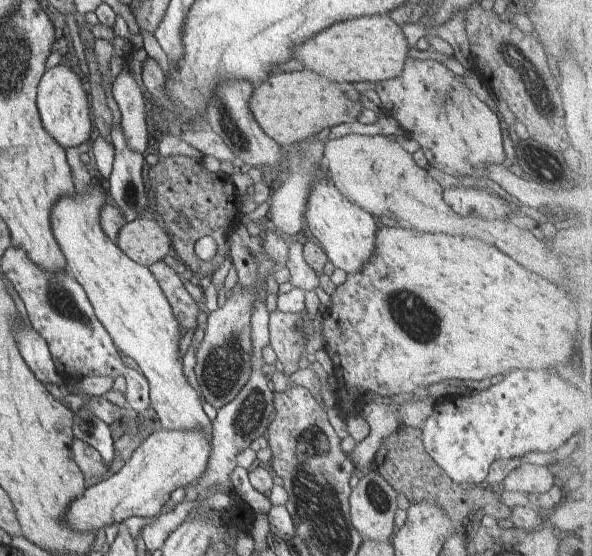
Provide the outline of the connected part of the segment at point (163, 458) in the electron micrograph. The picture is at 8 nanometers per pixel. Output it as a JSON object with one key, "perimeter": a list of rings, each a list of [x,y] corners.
{"perimeter":[[[164,430],[144,434],[144,441],[125,465],[108,479],[89,486],[79,498],[70,502],[65,525],[75,532],[94,534],[106,525],[119,525],[128,517],[154,517],[178,487],[200,479],[206,471],[212,449],[203,432]]]}

